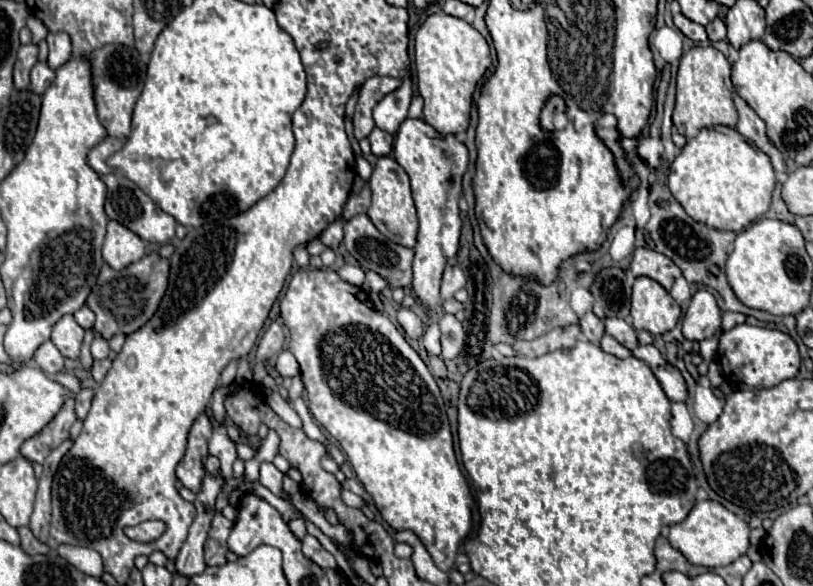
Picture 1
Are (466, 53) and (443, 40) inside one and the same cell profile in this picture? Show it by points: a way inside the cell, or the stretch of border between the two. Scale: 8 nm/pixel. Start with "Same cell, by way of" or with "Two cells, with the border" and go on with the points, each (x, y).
Same cell, by way of (463, 50)

